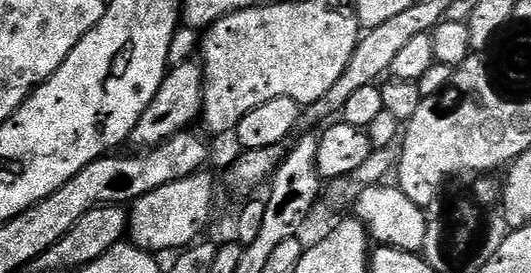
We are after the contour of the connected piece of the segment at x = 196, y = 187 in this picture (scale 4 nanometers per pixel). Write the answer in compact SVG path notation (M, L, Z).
M201 169L188 179L162 185L154 193L146 193L131 204L128 211L128 235L131 242L143 251L161 253L160 251L179 252L187 249L201 238L212 219L212 210L216 207L216 179Z

